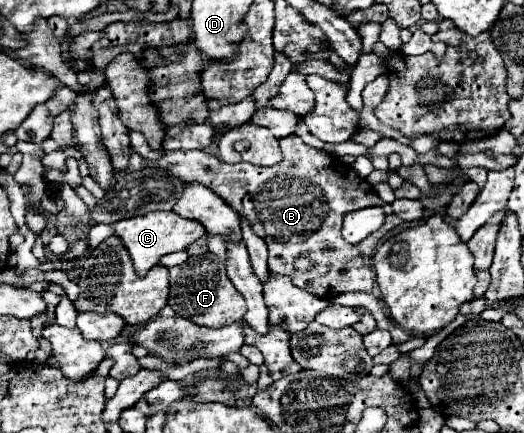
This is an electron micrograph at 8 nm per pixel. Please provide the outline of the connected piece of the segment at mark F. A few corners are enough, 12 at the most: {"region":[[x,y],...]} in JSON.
{"region":[[217,260],[169,268],[169,306],[209,328],[243,320],[245,300]]}

